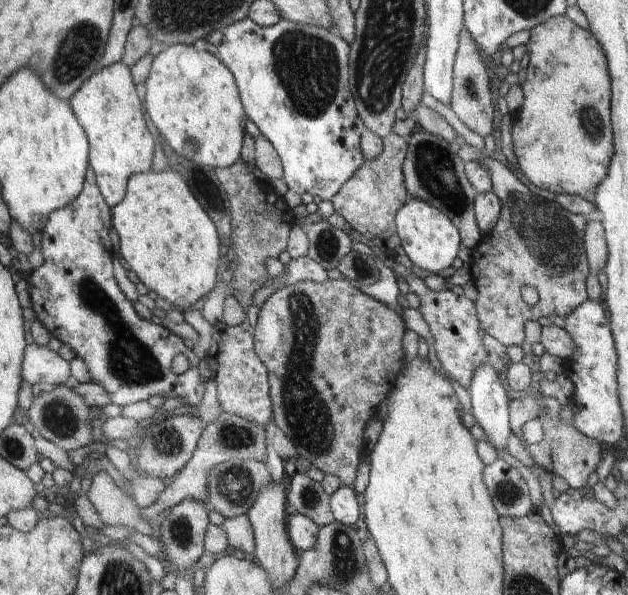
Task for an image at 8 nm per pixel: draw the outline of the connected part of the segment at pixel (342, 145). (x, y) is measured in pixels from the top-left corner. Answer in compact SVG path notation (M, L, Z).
M247 16L247 18L243 20L226 26L221 32L223 32L223 38L222 42L217 45L217 58L235 77L246 118L251 120L251 122L259 128L261 135L265 136L277 151L282 162L282 167L284 168L282 188L291 189L300 195L305 192L310 192L313 196L320 196L323 200L331 200L339 192L339 189L343 184L357 172L357 169L365 160L360 147L360 138L362 132L366 129L366 126L357 114L354 93L351 92L348 73L350 44L347 44L347 42L345 42L345 40L343 40L337 33L330 31L329 29L294 23L287 19L281 19L275 26L262 27L255 24L255 22Z

